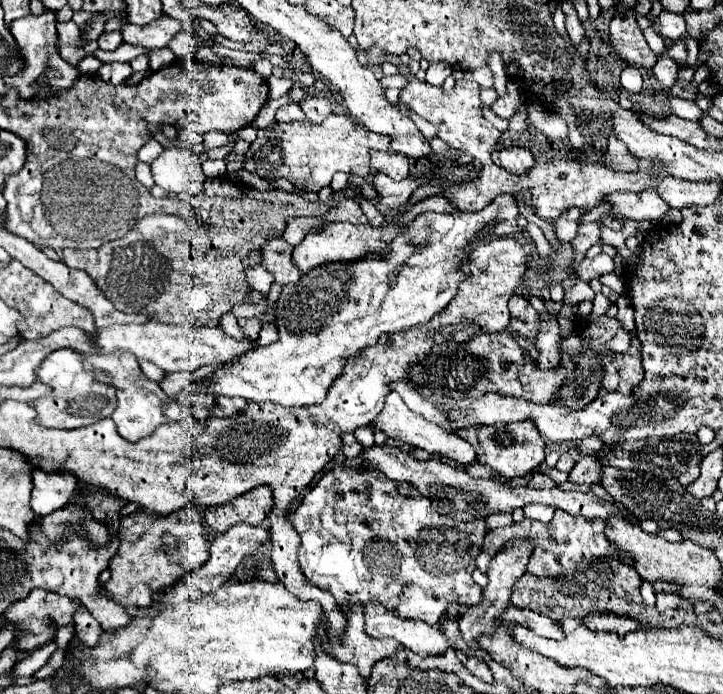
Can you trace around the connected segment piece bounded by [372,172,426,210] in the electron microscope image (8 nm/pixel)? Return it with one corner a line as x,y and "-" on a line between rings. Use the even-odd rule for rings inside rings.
376,174
374,176
374,188
376,188
376,192
378,192
378,198
380,198
380,204
382,206
386,206
386,208
390,208
390,210
396,210
396,208
400,208
408,198
410,198
410,194
418,188
418,186
422,186
422,184
426,184
426,182
420,182
420,180
412,180
412,178
406,178
406,180
402,180
402,182
396,182
396,180
392,180
392,178
388,178
388,176
384,176
384,174

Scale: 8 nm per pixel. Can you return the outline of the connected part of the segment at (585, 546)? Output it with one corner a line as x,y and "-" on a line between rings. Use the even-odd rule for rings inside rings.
556,510
550,524
533,522
532,528
534,530
525,530
525,535
533,537
536,542
536,548
534,548
534,552
530,556
530,562
528,562
528,572
538,576
538,578
562,576
566,572
586,570
590,566
592,558
604,558
608,554
620,558
626,564
632,564
632,560
626,558
626,554
614,550
608,544
608,540
604,538
604,530
606,530
604,520
586,520
582,516
572,516
564,510

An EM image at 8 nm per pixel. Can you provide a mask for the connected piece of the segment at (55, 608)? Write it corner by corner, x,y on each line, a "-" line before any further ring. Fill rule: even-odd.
42,590
30,592
30,596
26,600
12,604
4,614
4,618
8,622
14,622
18,626
18,634
16,634
16,640
12,644
22,652
40,648
42,644
46,644
54,638
54,634
60,626
66,626
66,624
72,622
72,616
74,616
76,610
78,610
78,604
74,604
66,596
58,596
54,592
42,592

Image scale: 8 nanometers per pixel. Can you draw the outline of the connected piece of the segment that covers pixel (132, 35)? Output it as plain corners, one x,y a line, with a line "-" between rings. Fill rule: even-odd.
160,16
158,20
154,20
154,24
146,28
126,24
122,28
122,36
124,36
124,42
128,44
136,44
144,48
164,48
172,40
172,36
182,28
184,24
180,20
170,16

